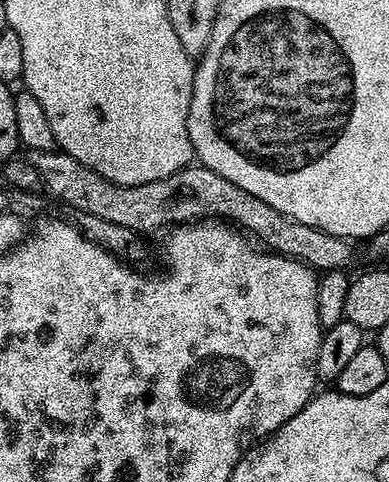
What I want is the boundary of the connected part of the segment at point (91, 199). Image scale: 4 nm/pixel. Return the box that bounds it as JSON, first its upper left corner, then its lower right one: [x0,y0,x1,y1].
[28,149,355,273]

